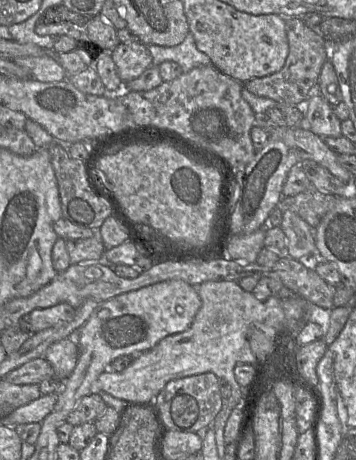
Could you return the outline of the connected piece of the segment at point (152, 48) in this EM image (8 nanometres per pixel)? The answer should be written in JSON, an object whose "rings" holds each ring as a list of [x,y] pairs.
{"rings":[[[190,32],[183,42],[176,46],[147,45],[147,50],[152,56],[152,66],[158,66],[164,61],[173,61],[179,64],[183,73],[188,73],[193,68],[212,65],[210,58],[197,49]]]}

